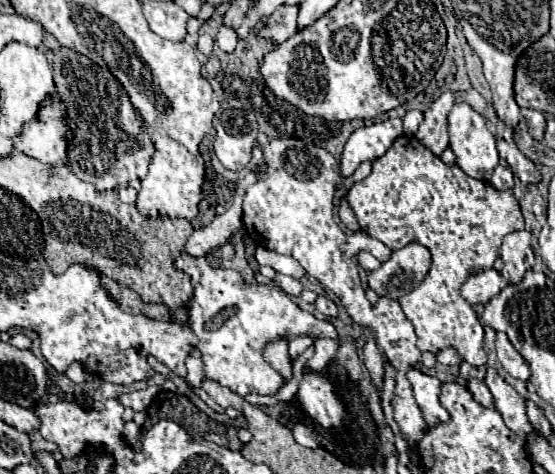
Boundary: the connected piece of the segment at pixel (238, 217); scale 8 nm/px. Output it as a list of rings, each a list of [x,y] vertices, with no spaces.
[[[258,163],[258,167],[254,171],[250,171],[242,181],[236,183],[232,205],[222,215],[216,215],[208,227],[196,229],[190,235],[190,239],[186,241],[182,253],[190,255],[190,257],[206,257],[210,251],[228,243],[232,233],[242,229],[242,197],[244,197],[246,189],[254,181],[258,181],[258,177],[266,177],[266,165],[264,163]]]

